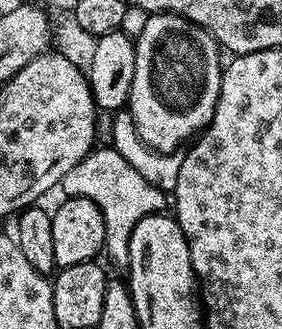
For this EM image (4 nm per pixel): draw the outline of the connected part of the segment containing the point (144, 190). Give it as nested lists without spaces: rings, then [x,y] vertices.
[[[110,145],[96,146],[69,173],[65,173],[61,184],[62,194],[67,197],[85,197],[101,209],[101,217],[105,217],[105,255],[108,255],[121,269],[130,261],[130,237],[133,229],[142,218],[166,212],[169,207],[168,192],[145,179]]]

